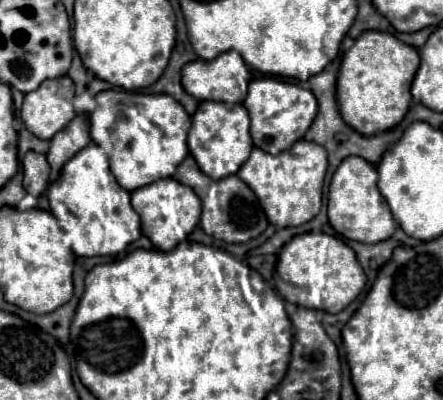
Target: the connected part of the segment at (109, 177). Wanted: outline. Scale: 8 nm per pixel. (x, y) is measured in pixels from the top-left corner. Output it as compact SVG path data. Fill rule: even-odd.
M89 144L83 150L79 150L61 170L59 178L53 184L47 184L45 194L49 198L51 214L59 220L59 226L71 236L73 252L77 256L107 256L107 254L119 254L123 252L131 242L139 240L141 236L141 224L139 214L131 208L131 194L123 190L115 176L109 170L109 160L103 148Z

